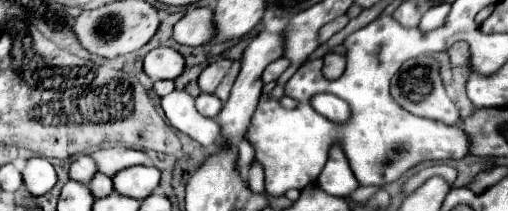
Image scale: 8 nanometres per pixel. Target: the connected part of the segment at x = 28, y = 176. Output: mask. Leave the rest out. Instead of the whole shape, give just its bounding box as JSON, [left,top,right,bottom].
[22,157,56,195]

